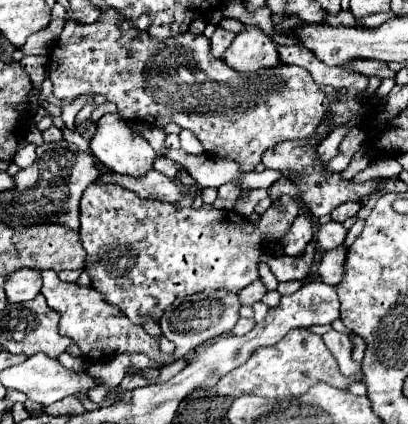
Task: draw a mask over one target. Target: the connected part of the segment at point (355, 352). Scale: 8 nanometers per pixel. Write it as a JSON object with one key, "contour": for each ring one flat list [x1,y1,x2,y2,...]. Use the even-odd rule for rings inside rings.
{"contour":[[352,335,350,341,352,341,352,361,360,363,362,357,364,357,364,349,366,349,366,345,364,345,364,341,362,341,358,335]]}

